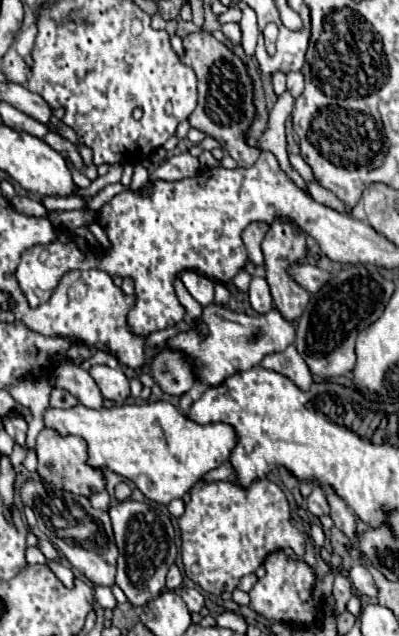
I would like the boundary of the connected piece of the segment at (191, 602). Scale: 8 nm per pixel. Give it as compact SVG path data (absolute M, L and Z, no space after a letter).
M183 587L183 589L181 589L181 597L183 597L183 601L187 603L187 609L189 609L191 613L203 609L205 599L203 599L203 595L201 595L197 589L187 589L187 587Z

